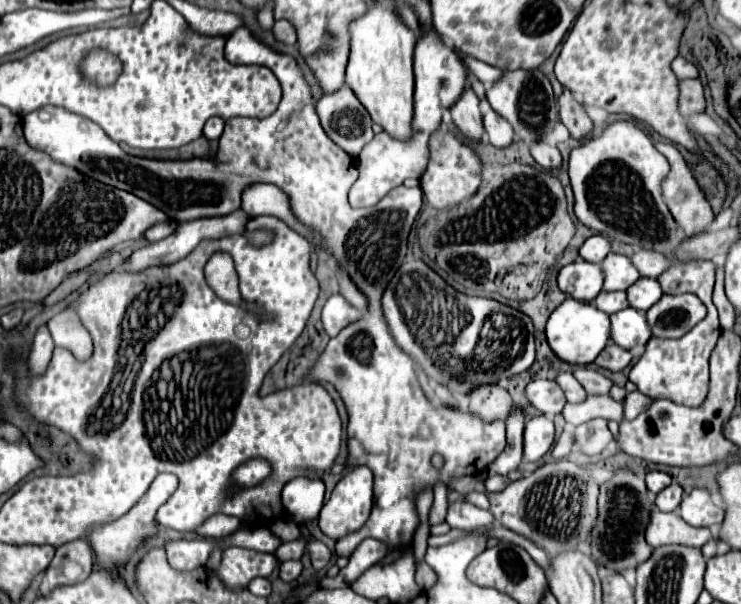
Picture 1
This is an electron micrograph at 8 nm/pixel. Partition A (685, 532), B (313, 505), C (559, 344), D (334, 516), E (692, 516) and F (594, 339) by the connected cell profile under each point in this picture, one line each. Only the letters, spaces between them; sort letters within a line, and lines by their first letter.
A
B
C F
D
E

